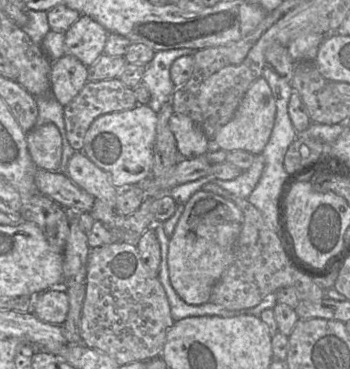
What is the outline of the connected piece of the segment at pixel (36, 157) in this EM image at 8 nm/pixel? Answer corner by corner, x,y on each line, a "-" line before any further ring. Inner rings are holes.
53,123
35,127
26,135
29,154
42,170
57,171
61,166
62,138

